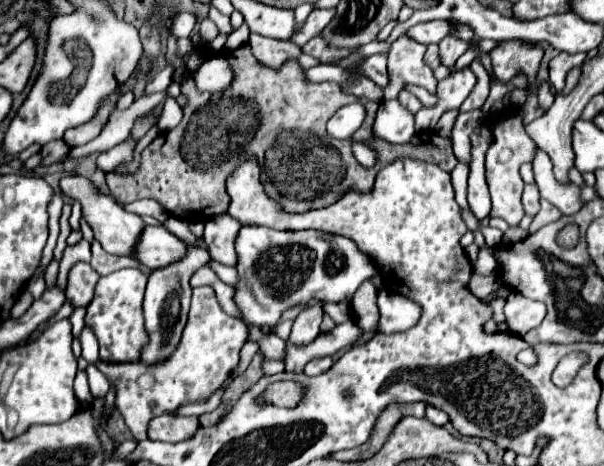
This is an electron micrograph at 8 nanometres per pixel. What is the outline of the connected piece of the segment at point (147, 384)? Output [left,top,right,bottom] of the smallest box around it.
[98,286,250,436]

